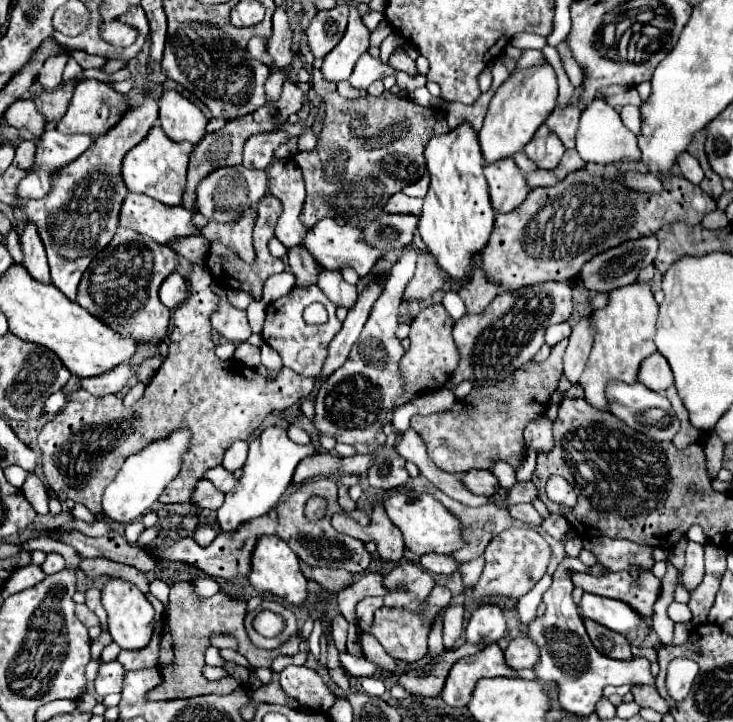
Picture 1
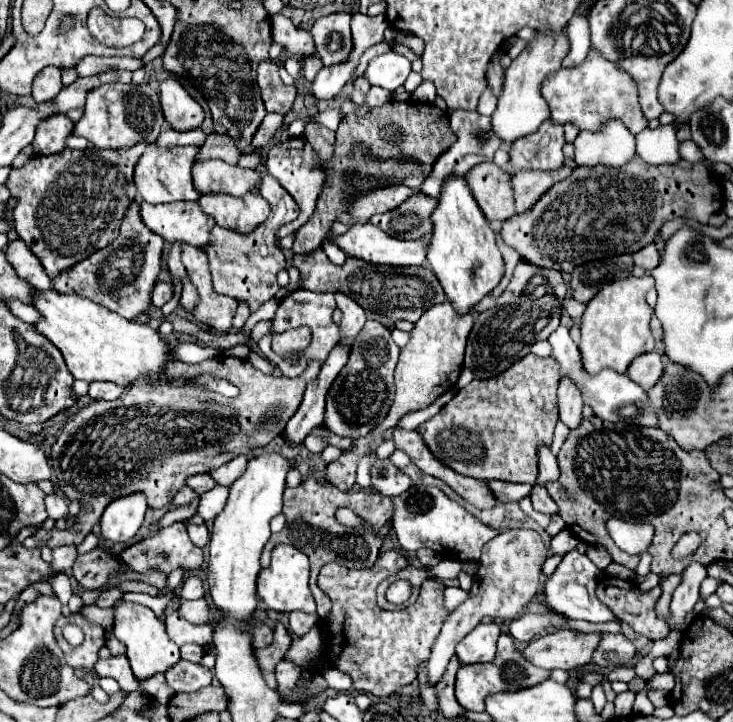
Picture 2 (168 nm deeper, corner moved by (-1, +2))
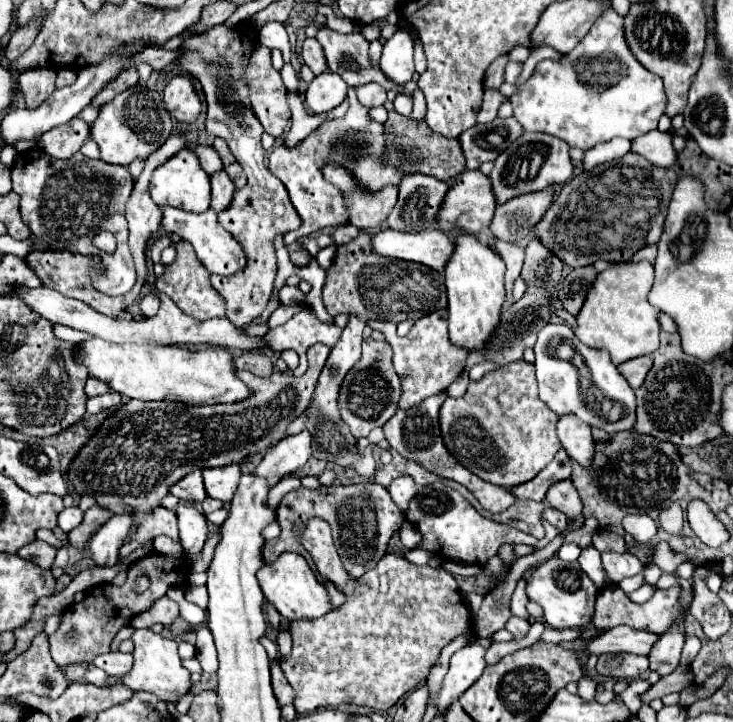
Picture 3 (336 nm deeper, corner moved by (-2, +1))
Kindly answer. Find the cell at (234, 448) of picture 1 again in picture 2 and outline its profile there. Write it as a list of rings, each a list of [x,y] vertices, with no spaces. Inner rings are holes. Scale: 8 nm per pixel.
[[[238,456],[236,460],[230,460],[228,464],[216,468],[210,476],[212,476],[214,482],[220,484],[220,486],[232,486],[232,484],[238,480],[238,476],[246,470],[246,462],[248,462],[246,456]]]

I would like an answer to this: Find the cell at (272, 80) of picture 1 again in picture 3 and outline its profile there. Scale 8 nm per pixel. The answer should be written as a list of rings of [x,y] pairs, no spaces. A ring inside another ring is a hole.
[[[263,45],[257,47],[245,75],[253,111],[257,113],[265,133],[279,137],[291,119],[291,109],[287,105],[287,89],[281,75],[271,65],[271,49]]]

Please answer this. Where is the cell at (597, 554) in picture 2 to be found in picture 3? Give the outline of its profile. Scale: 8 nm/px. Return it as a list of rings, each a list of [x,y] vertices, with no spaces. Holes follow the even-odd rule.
[[[605,551],[605,553],[601,553],[601,559],[603,559],[605,573],[613,583],[619,583],[621,579],[633,577],[633,575],[643,571],[641,561],[637,557],[633,557],[633,555],[629,555],[629,553]]]

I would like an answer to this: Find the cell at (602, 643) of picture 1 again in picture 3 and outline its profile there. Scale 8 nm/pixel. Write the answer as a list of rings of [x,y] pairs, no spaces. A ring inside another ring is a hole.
[[[603,653],[597,661],[597,671],[613,679],[633,679],[649,669],[649,659],[645,655],[633,653]]]

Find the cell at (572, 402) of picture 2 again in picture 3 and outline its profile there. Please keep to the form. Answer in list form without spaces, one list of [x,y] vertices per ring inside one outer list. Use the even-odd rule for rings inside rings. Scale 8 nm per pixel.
[[[567,413],[557,421],[557,435],[569,457],[579,461],[583,467],[589,467],[595,445],[591,437],[591,427],[585,425],[579,417],[573,417],[573,413]]]

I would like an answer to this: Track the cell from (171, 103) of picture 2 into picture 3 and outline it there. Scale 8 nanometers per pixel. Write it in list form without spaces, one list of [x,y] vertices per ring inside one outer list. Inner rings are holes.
[[[175,75],[163,91],[163,101],[171,117],[175,117],[179,123],[189,125],[195,123],[201,113],[201,101],[187,77]]]

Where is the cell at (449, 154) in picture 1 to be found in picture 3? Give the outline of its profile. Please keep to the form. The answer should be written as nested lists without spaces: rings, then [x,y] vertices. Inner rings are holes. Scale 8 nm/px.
[[[459,231],[455,237],[455,249],[445,265],[445,287],[449,297],[449,337],[455,345],[471,349],[481,349],[491,337],[495,325],[501,317],[501,305],[505,301],[505,261],[501,255],[483,245],[471,233]]]

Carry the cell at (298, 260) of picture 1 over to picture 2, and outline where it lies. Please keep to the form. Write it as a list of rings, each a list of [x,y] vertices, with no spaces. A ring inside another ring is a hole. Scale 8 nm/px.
[[[318,248],[312,256],[306,256],[298,262],[300,272],[324,272],[326,292],[342,292],[352,296],[364,310],[374,312],[378,316],[388,316],[392,320],[408,320],[416,322],[430,306],[446,300],[440,282],[434,272],[422,266],[382,266],[370,264],[354,256],[346,256],[344,266],[334,266],[328,256]]]

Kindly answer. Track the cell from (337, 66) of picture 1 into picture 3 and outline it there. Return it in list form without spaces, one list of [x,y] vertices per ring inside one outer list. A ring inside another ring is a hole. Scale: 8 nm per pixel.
[[[331,71],[317,75],[305,91],[307,105],[313,113],[325,113],[337,107],[345,99],[345,95],[347,95],[345,81],[341,81],[341,77],[337,77]]]

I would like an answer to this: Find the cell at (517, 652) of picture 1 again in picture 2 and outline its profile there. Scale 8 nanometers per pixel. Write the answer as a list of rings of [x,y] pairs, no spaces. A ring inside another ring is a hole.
[[[560,630],[532,640],[522,652],[532,660],[532,664],[540,664],[540,668],[574,670],[592,662],[592,654],[598,648],[600,640],[600,634]]]

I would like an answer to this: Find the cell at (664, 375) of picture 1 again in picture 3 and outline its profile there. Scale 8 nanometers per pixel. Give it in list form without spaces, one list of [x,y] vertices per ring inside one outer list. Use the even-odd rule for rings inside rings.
[[[645,355],[645,357],[635,357],[633,361],[621,363],[621,365],[619,365],[619,371],[621,371],[621,375],[629,381],[629,385],[631,385],[633,389],[639,389],[641,383],[645,381],[645,377],[647,377],[647,373],[649,373],[651,367],[653,367],[651,355]]]

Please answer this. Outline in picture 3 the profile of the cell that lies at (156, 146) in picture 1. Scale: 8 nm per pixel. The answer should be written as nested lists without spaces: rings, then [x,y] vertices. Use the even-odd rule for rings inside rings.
[[[185,147],[181,149],[181,153],[175,153],[173,157],[169,157],[169,161],[161,163],[151,177],[149,183],[149,191],[151,191],[151,199],[163,207],[181,207],[185,211],[193,211],[193,213],[201,213],[205,209],[209,209],[209,201],[211,201],[211,189],[209,189],[209,175],[205,175],[205,171],[201,169],[197,155]]]

